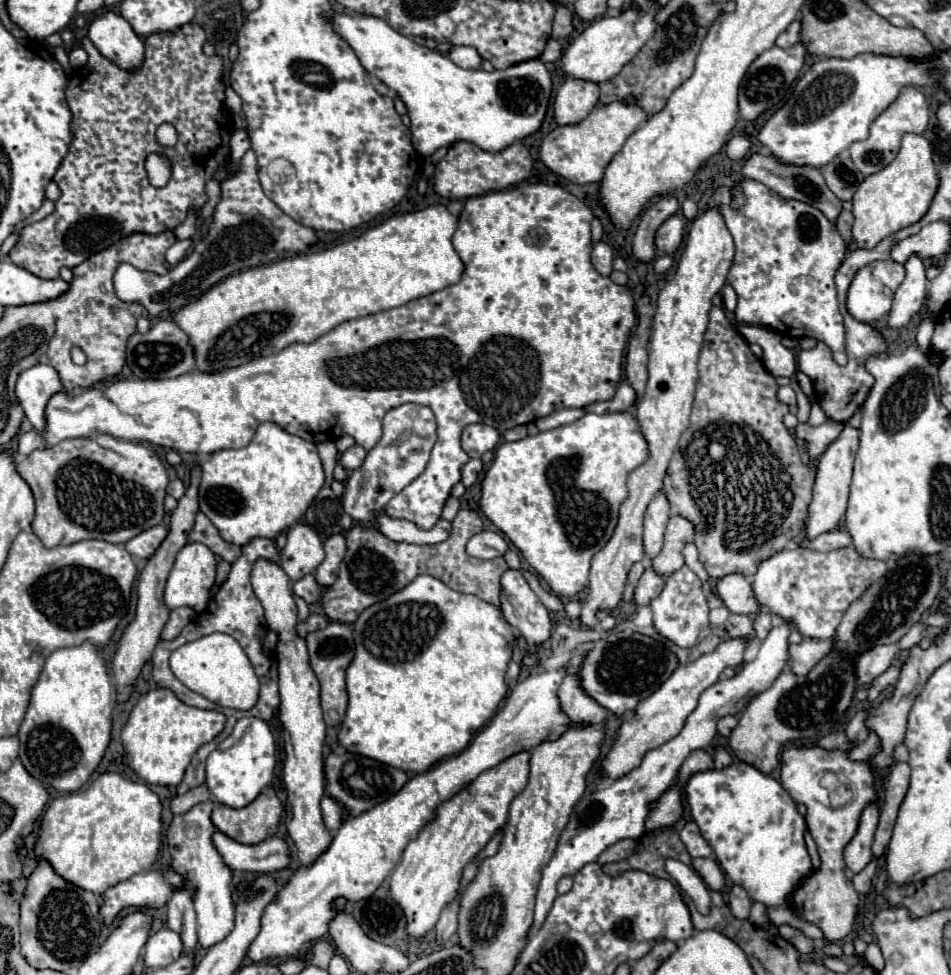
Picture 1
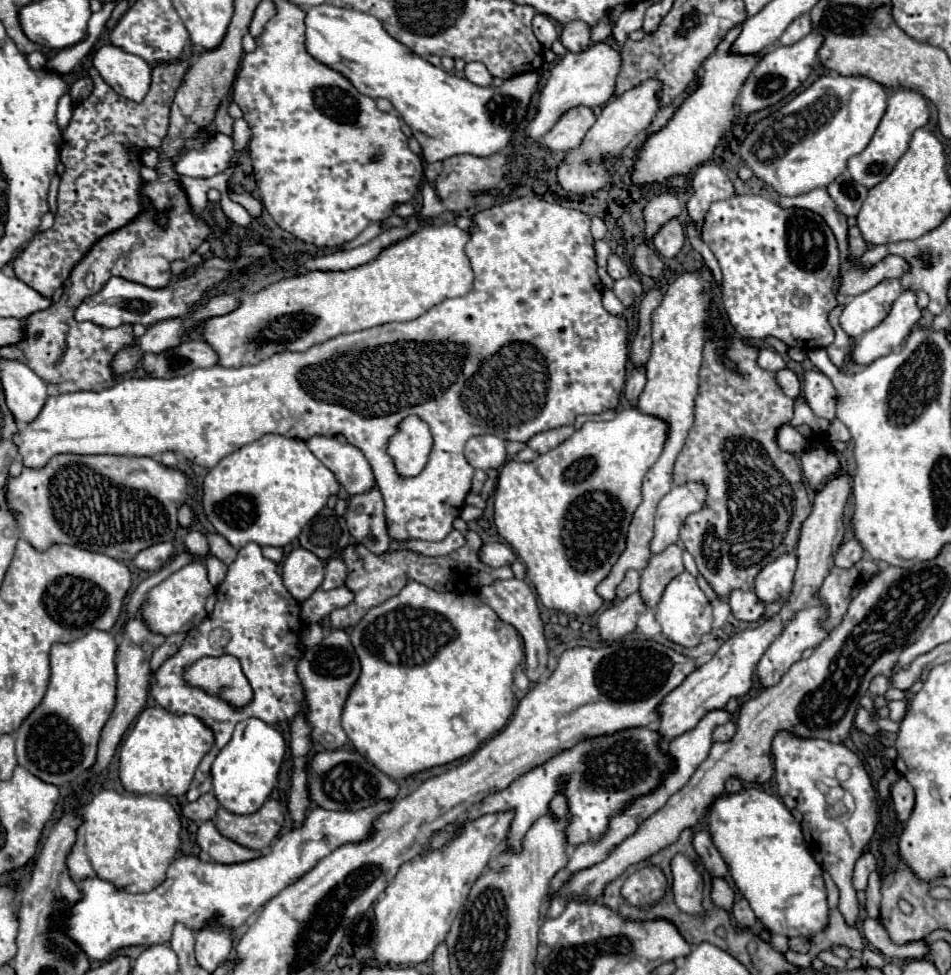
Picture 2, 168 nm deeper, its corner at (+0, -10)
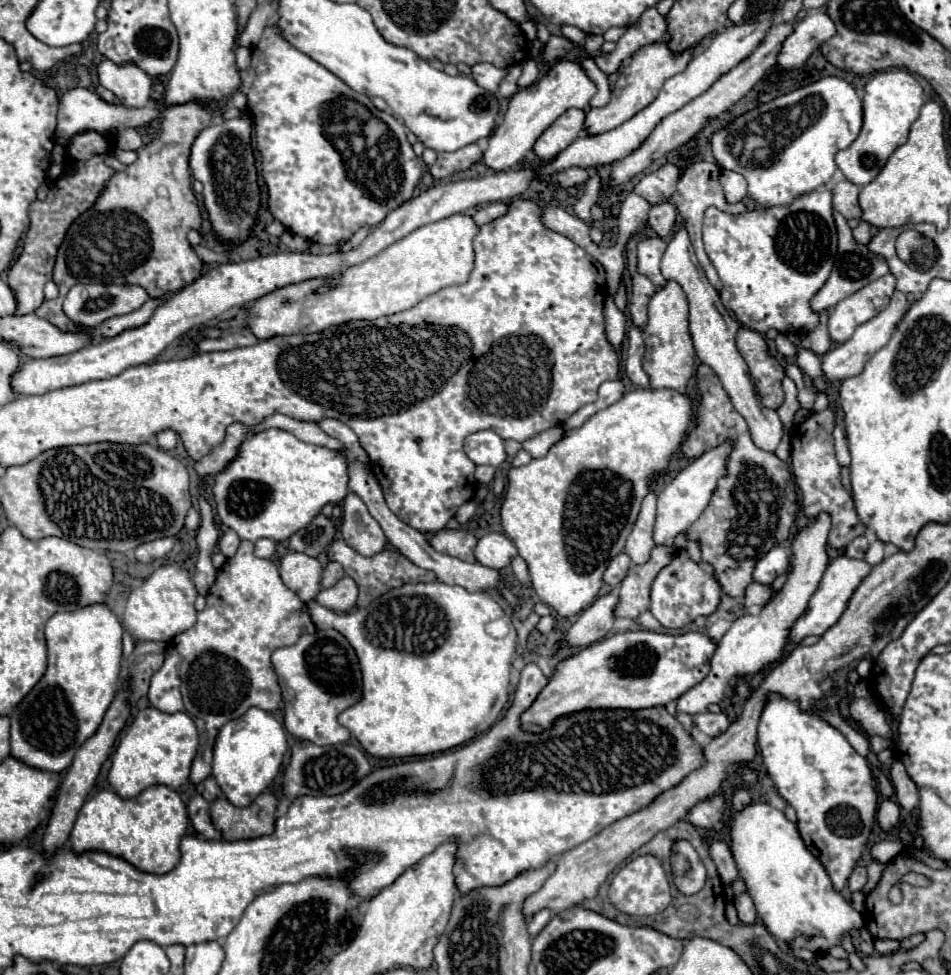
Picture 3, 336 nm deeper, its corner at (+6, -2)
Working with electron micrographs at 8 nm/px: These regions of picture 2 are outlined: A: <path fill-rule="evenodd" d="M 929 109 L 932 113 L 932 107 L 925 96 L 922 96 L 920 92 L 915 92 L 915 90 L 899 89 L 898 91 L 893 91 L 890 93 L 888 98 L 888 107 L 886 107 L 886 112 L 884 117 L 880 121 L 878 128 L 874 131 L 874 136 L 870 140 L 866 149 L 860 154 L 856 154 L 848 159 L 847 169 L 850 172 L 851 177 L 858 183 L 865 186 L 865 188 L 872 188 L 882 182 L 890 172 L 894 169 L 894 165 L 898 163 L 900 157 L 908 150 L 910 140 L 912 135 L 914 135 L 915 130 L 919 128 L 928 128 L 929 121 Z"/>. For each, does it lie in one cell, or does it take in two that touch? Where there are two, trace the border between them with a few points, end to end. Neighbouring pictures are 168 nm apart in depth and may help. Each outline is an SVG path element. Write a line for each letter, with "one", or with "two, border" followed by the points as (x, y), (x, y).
A: one

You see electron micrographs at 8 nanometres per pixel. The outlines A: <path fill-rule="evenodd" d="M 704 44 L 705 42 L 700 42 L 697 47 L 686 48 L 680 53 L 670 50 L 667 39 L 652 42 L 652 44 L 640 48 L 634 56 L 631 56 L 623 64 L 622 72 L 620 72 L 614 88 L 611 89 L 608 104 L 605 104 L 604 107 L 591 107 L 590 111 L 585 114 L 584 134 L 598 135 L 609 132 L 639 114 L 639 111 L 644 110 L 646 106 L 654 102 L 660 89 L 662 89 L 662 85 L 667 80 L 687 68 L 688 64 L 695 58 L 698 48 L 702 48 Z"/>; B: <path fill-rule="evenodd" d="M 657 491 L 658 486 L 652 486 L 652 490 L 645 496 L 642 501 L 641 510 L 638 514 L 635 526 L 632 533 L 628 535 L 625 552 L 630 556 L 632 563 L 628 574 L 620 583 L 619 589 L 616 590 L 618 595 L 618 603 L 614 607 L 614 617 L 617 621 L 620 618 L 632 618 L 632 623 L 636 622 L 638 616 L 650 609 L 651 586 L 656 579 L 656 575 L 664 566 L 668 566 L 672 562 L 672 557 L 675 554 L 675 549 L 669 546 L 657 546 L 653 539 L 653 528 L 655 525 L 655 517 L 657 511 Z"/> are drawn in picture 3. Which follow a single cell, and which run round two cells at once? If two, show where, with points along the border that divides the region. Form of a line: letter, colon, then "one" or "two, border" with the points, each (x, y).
A: one
B: two, border (656, 546), (651, 550), (646, 561), (642, 564), (632, 564)

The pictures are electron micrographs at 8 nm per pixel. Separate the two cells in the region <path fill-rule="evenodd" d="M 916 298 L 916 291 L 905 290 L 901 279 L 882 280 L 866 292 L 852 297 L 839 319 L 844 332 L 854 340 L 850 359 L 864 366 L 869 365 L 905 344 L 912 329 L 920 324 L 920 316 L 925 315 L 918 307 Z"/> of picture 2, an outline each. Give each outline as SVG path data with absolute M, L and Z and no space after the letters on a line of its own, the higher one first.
M889 279L857 294L843 308L840 326L850 338L858 339L890 314L892 303L904 289L901 279Z
M904 289L892 303L890 314L878 326L854 340L850 359L864 366L869 365L905 344L912 329L920 324L920 316L925 315L916 298L915 290Z

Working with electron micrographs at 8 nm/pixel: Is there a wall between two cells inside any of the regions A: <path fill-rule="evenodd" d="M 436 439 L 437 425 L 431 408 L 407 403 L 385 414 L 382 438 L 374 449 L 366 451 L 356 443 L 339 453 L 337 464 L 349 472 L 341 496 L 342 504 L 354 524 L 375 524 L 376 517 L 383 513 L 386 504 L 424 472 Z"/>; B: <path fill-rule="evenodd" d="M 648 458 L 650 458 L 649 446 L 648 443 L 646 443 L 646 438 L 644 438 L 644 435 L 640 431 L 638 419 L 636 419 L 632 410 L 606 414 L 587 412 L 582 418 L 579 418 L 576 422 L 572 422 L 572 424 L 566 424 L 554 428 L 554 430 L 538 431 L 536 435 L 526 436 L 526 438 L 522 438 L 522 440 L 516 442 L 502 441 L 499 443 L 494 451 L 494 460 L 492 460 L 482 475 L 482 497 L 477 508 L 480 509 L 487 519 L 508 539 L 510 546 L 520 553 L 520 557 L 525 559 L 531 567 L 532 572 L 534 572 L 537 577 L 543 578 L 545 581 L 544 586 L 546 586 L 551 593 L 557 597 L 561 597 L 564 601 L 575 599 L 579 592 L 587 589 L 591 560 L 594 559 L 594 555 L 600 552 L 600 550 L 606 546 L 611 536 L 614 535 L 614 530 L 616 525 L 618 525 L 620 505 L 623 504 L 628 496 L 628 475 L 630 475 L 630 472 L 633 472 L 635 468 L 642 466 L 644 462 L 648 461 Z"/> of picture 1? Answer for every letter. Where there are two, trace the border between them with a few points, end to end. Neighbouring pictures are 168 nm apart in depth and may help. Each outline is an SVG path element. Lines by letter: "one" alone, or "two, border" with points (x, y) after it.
A: two, border (367, 451), (361, 464), (349, 473)
B: one

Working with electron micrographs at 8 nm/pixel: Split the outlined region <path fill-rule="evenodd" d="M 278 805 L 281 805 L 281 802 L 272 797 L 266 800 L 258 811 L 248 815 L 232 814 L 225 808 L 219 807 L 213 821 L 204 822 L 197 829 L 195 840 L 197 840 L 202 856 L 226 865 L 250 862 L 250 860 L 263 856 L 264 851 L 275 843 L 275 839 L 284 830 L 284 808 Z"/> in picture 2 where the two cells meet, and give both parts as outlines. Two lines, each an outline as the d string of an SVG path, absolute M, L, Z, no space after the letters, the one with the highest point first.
M272 797L258 811L248 815L232 814L219 807L213 819L218 832L250 850L266 851L282 834L285 822L281 802Z
M213 821L202 823L197 831L195 840L197 840L197 846L201 850L202 856L216 863L230 865L250 862L264 854L264 851L250 850L250 848L240 846L240 844L225 838L218 832Z

